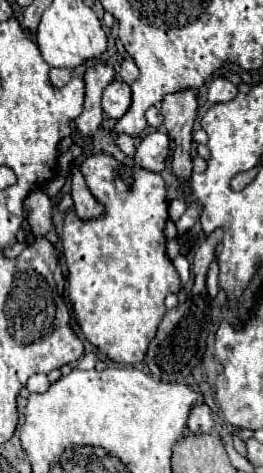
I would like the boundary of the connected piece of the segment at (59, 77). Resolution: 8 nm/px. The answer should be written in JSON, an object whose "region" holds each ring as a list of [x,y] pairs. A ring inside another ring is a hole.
{"region":[[[52,69],[50,71],[50,81],[56,85],[56,87],[62,87],[66,85],[70,79],[72,79],[74,71],[72,69]]]}

